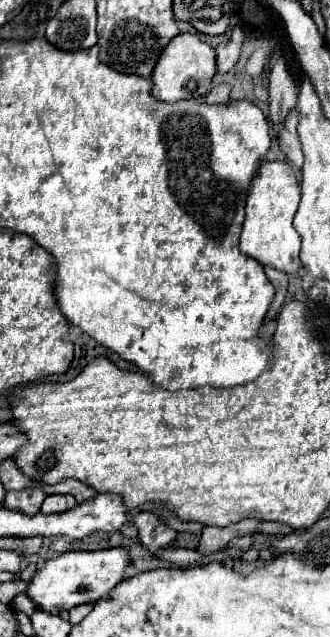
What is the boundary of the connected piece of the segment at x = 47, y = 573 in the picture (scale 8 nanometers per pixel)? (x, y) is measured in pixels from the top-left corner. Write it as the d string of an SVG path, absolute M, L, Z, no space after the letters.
M121 547L107 551L69 551L39 565L25 593L35 603L37 609L57 615L77 605L95 603L101 597L107 597L115 589L115 585L123 579L127 567L129 567L129 555Z

